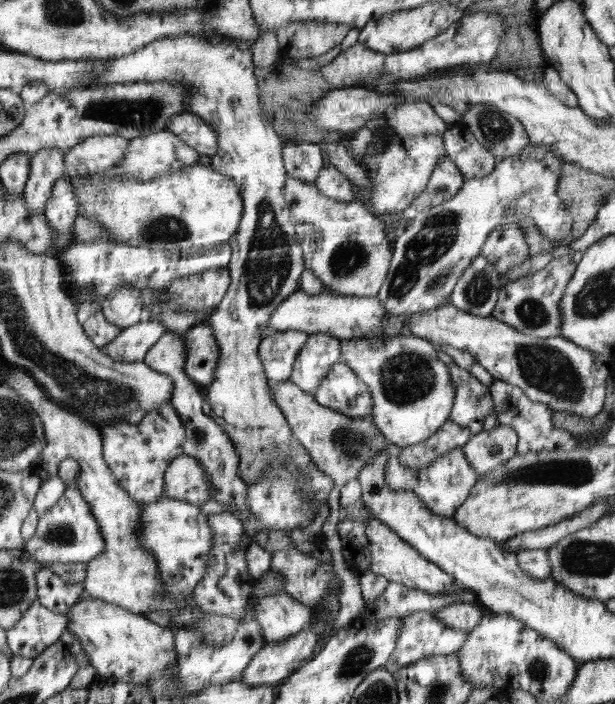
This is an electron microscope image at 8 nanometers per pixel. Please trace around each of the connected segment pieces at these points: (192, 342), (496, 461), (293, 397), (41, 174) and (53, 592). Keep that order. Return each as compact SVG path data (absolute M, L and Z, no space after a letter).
M203 322L184 333L184 338L188 354L184 370L194 382L210 387L221 357L213 328L209 322Z
M496 424L494 429L472 436L462 449L480 476L510 460L517 453L517 442L518 435L511 426Z
M290 380L271 383L271 387L272 400L283 411L296 440L305 446L317 468L336 483L336 488L341 488L353 479L357 480L361 470L371 464L381 450L387 450L393 458L401 450L387 441L375 425L372 415L353 419L332 407L324 406L312 394L302 391Z
M44 148L31 158L29 177L23 190L27 212L46 212L55 182L66 174L65 155L61 150Z
M45 567L39 570L36 582L38 600L51 611L60 614L68 612L85 590L83 583L66 583L58 574Z

